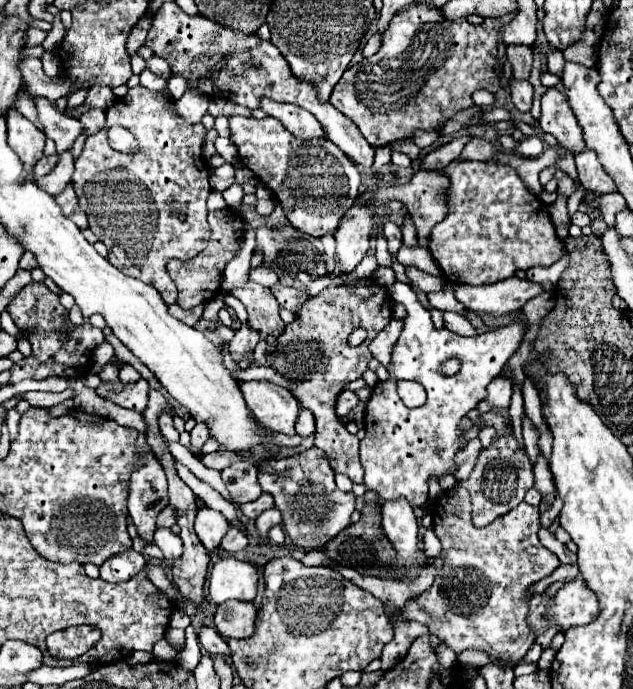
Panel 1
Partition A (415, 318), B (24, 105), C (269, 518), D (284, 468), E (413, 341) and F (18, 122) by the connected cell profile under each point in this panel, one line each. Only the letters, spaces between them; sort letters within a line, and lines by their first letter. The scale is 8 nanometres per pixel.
A E
B
C
D
F

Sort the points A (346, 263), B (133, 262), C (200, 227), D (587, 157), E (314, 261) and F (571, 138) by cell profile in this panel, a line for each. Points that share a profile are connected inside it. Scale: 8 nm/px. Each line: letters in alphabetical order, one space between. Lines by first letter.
A
B C
D
E
F

